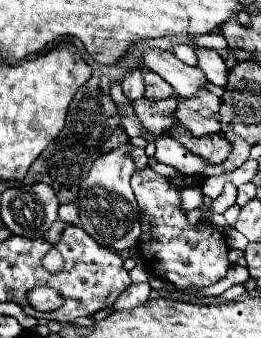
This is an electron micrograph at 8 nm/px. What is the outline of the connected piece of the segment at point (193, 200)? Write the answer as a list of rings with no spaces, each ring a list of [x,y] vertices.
[[[187,187],[181,190],[181,208],[185,214],[194,209],[202,208],[202,192],[199,187]]]

